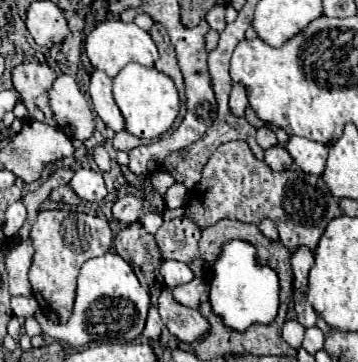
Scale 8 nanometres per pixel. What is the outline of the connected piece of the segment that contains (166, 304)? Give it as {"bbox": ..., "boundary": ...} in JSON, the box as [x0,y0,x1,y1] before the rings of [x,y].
{"bbox":[159,287,211,343],"boundary":[[[165,287],[159,297],[159,313],[169,333],[179,341],[195,343],[211,331],[211,323],[201,315],[201,311],[177,303],[169,287]]]}

